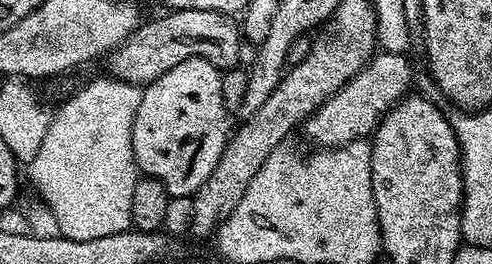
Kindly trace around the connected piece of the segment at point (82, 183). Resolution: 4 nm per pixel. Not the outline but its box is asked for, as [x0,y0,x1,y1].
[28,76,143,241]

